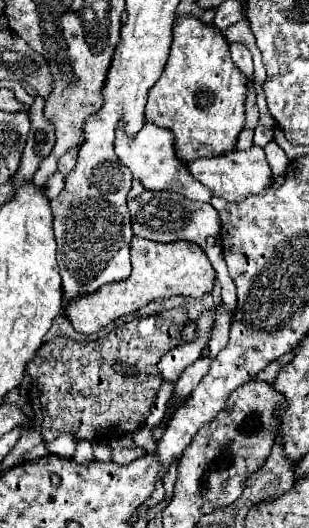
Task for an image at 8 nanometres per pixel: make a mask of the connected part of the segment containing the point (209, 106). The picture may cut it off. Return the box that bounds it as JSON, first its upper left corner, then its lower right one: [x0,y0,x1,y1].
[144,18,246,162]

